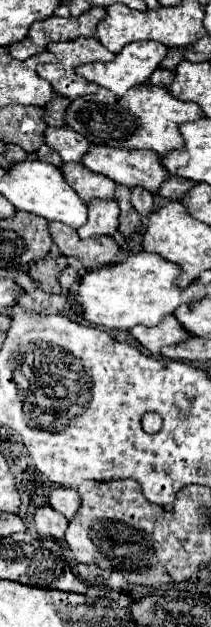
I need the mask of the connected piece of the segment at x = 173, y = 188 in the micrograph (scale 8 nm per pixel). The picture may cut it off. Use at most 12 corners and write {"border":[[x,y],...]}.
{"border":[[169,176],[157,196],[179,200],[189,190],[191,180]]}

